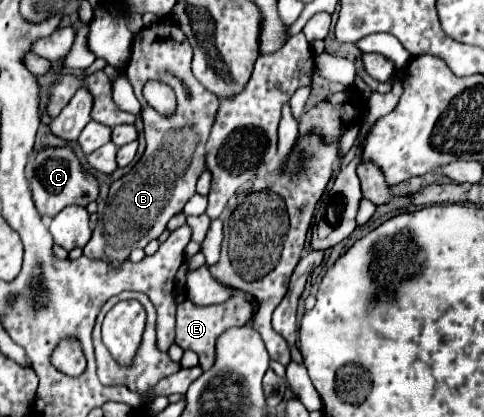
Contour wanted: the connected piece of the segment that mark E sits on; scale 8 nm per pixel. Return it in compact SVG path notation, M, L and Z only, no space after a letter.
M228 298L224 304L214 304L208 308L200 308L192 304L190 300L184 300L178 306L176 312L176 344L180 344L184 350L194 350L200 356L200 368L208 370L214 364L216 358L216 340L222 332L234 326L246 326L252 318L252 304L244 298Z

